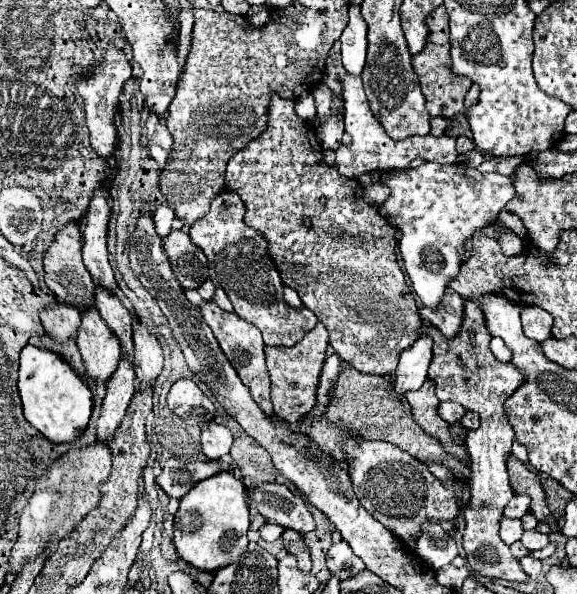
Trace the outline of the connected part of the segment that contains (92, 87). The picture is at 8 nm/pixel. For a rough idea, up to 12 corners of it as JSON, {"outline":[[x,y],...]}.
{"outline":[[112,46],[90,78],[80,80],[92,148],[110,158],[114,114],[132,76],[126,54]]}

